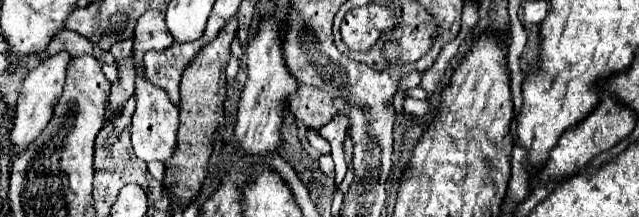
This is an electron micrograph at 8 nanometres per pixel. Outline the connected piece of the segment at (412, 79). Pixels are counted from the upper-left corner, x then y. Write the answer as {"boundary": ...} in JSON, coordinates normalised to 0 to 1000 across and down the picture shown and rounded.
{"boundary":[[[642,332],[642,341],[629,350],[626,378],[623,378],[623,424],[626,415],[642,415],[642,406],[654,396],[657,387],[657,359],[660,359],[660,332]]]}

